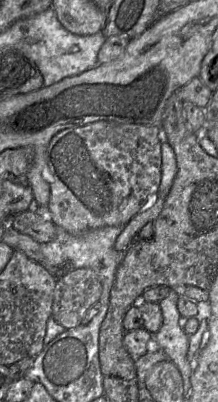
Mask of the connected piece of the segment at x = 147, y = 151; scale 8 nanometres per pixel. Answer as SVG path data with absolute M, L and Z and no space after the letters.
M97 121L57 133L49 142L50 199L46 216L72 235L106 226L124 226L157 196L162 179L160 128Z

